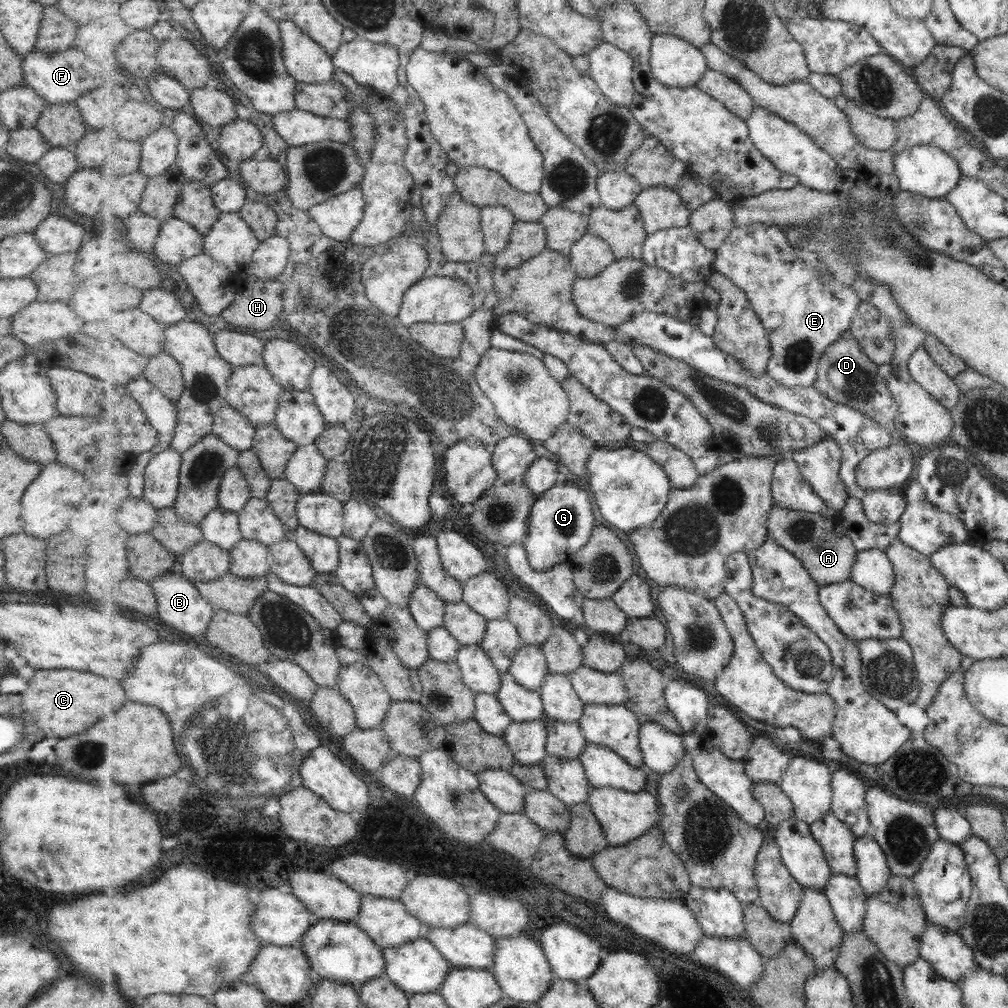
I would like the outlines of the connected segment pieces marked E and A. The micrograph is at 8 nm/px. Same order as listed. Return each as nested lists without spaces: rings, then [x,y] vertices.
[[[752,224],[743,228],[736,226],[716,256],[716,272],[726,275],[738,288],[747,293],[751,307],[766,327],[772,344],[768,373],[777,383],[792,389],[816,384],[823,353],[845,336],[858,317],[859,306],[863,306],[864,299],[858,292],[833,276],[827,279],[821,271],[815,269],[815,266],[799,259],[798,252],[795,252],[795,248],[788,242],[785,232],[769,224]]]
[[[775,504],[768,520],[769,536],[792,552],[820,586],[849,581],[858,558],[858,550],[840,519],[809,514],[804,510],[791,510]]]

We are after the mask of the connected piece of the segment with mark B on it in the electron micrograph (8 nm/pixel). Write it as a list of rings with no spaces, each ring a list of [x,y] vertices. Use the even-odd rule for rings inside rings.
[[[171,571],[157,576],[151,584],[153,584],[152,587],[158,600],[159,614],[165,622],[173,624],[175,628],[179,628],[191,636],[206,637],[205,634],[208,632],[216,608],[206,598],[203,598],[194,581],[183,574],[172,573]]]

